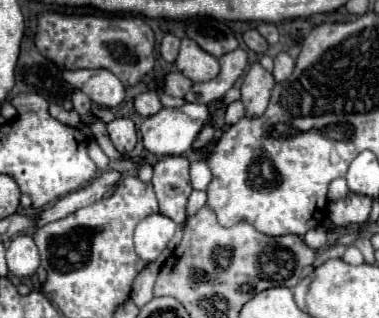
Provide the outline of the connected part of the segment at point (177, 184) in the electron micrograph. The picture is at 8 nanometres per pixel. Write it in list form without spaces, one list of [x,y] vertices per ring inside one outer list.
[[[165,156],[153,166],[153,188],[159,200],[159,212],[177,224],[185,220],[185,204],[193,192],[189,180],[189,162],[183,156]]]

